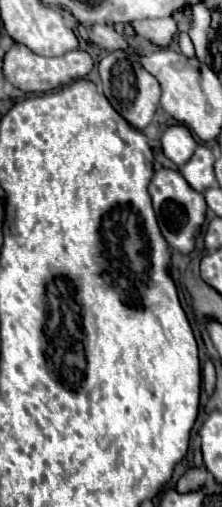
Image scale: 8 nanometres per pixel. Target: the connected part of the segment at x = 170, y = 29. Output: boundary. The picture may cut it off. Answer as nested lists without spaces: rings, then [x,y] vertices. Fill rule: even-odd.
[[[164,17],[164,19],[144,19],[144,21],[136,21],[132,23],[132,27],[136,29],[136,33],[144,39],[148,39],[150,43],[158,45],[158,47],[168,47],[172,43],[172,39],[178,33],[176,21],[172,17]]]

